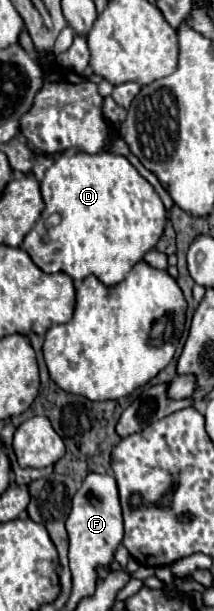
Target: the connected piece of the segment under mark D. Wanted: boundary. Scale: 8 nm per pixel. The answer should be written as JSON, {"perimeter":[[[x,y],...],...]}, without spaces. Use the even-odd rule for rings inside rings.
{"perimeter":[[[71,149],[59,153],[40,181],[40,193],[46,209],[24,237],[22,249],[44,273],[66,273],[72,279],[94,275],[102,285],[112,287],[162,237],[166,223],[162,199],[122,155],[108,151],[96,155],[71,153]],[[52,213],[60,215],[60,223],[46,227],[44,221]]]}

